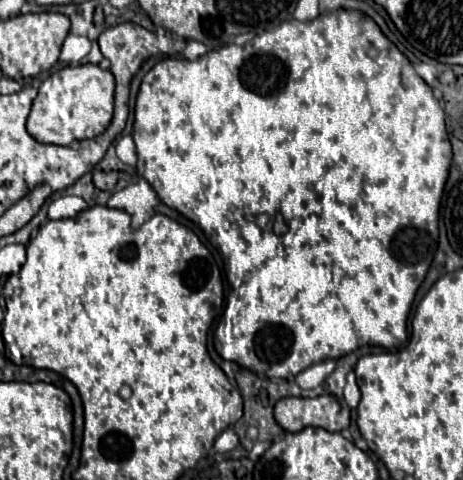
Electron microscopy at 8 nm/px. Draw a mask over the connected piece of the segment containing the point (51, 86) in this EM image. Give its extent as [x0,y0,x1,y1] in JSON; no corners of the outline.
[27,64,115,146]

